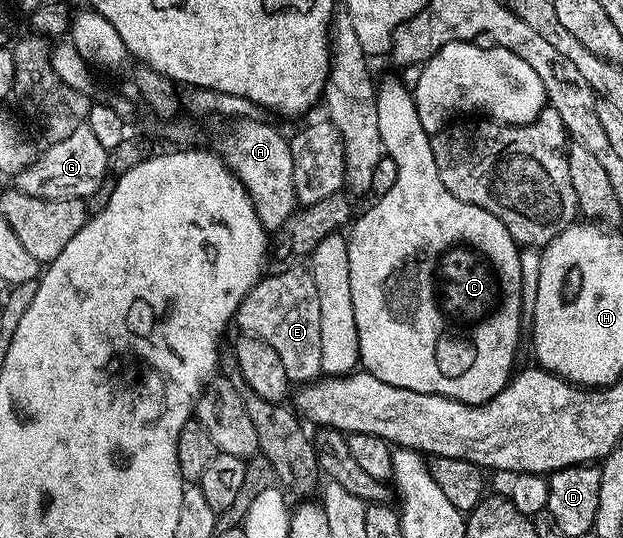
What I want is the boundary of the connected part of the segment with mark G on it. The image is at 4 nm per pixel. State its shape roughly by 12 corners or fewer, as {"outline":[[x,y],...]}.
{"outline":[[90,127],[50,143],[16,175],[41,199],[85,200],[110,152]]}

